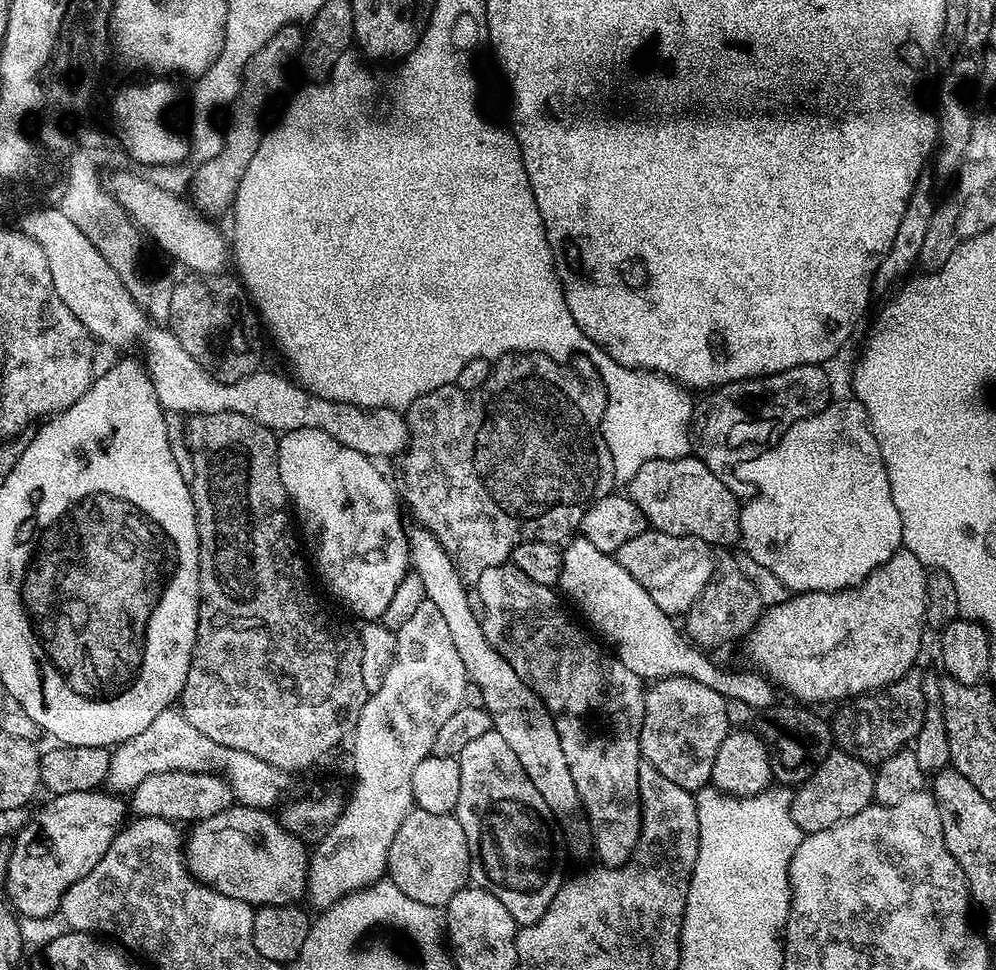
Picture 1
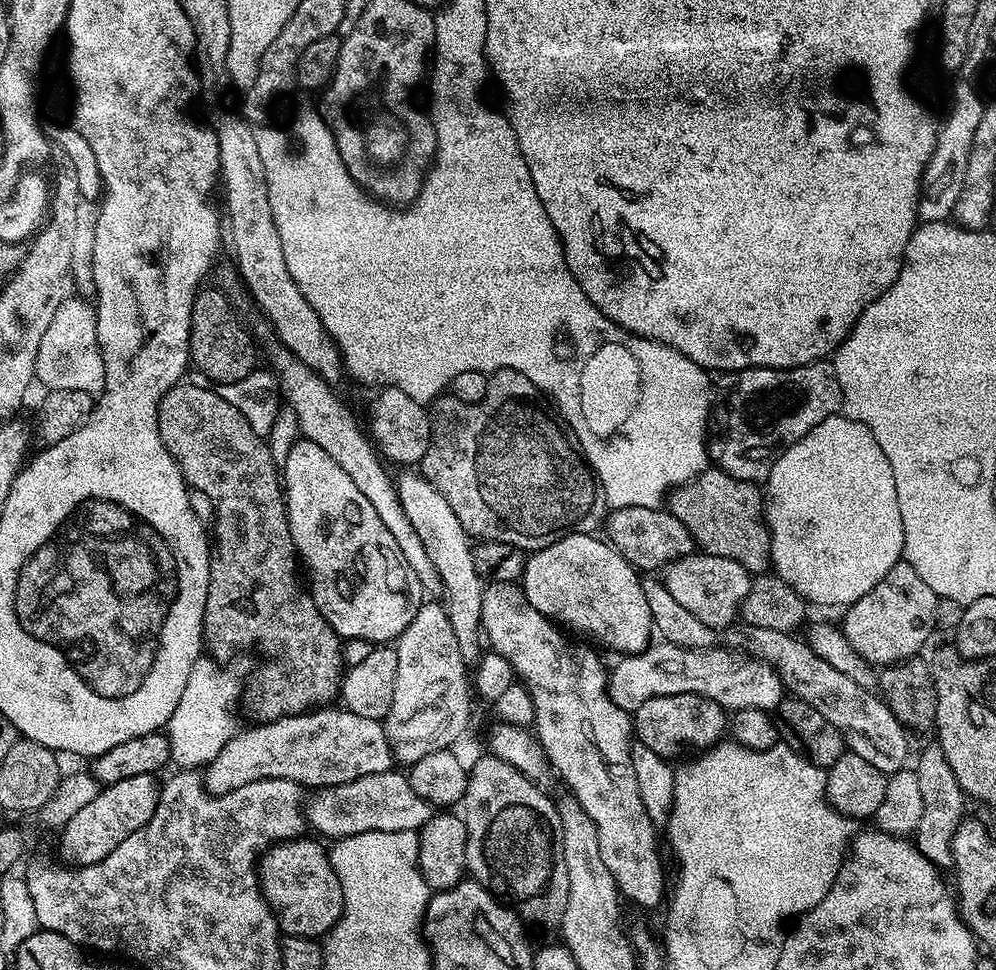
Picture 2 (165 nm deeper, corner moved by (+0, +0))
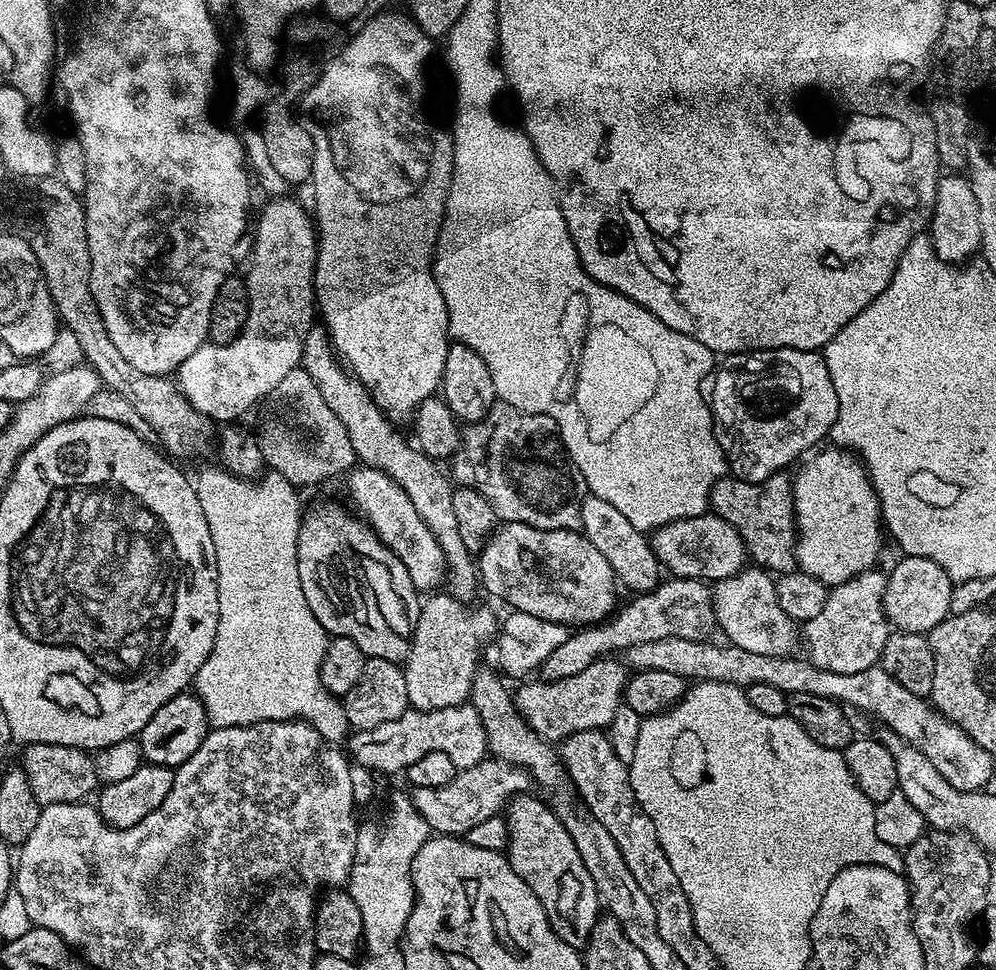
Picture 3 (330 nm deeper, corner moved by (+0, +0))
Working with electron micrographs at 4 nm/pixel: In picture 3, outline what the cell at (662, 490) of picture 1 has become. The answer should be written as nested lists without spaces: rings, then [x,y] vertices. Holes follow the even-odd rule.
[[[787,471],[774,473],[768,480],[755,484],[749,480],[737,480],[735,476],[725,475],[712,488],[710,508],[738,534],[744,543],[745,553],[753,565],[772,574],[797,571],[796,562],[796,511],[792,496],[793,477]]]

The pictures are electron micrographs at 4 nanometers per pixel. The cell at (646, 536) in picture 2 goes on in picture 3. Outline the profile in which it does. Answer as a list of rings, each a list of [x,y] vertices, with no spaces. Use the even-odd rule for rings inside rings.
[[[705,514],[694,518],[682,518],[651,533],[650,543],[654,554],[660,559],[661,565],[668,568],[673,577],[682,580],[703,580],[715,582],[725,580],[734,574],[744,571],[746,567],[746,553],[744,543],[723,518],[715,514]]]

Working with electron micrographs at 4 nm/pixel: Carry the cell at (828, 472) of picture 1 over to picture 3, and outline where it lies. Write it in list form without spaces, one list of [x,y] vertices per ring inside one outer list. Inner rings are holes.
[[[828,446],[825,452],[817,451],[811,457],[812,461],[801,470],[800,473],[795,473],[792,482],[792,496],[794,498],[794,510],[796,511],[796,562],[799,571],[810,574],[814,578],[818,578],[822,583],[835,586],[844,584],[848,580],[853,580],[855,576],[859,576],[861,572],[867,572],[873,567],[872,564],[876,560],[876,555],[880,552],[880,528],[882,532],[882,509],[880,507],[880,498],[876,495],[875,488],[872,487],[872,481],[868,478],[868,469],[851,451],[841,450],[836,446]]]

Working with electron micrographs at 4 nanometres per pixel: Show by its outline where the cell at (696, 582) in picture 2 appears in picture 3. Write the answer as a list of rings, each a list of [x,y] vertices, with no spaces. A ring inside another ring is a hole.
[[[756,566],[745,567],[744,571],[734,574],[725,580],[717,580],[711,585],[712,605],[716,611],[716,622],[719,631],[728,635],[727,639],[736,648],[750,650],[750,654],[766,654],[767,656],[791,657],[798,644],[797,625],[788,617],[786,610],[778,606],[776,580],[767,571]]]

